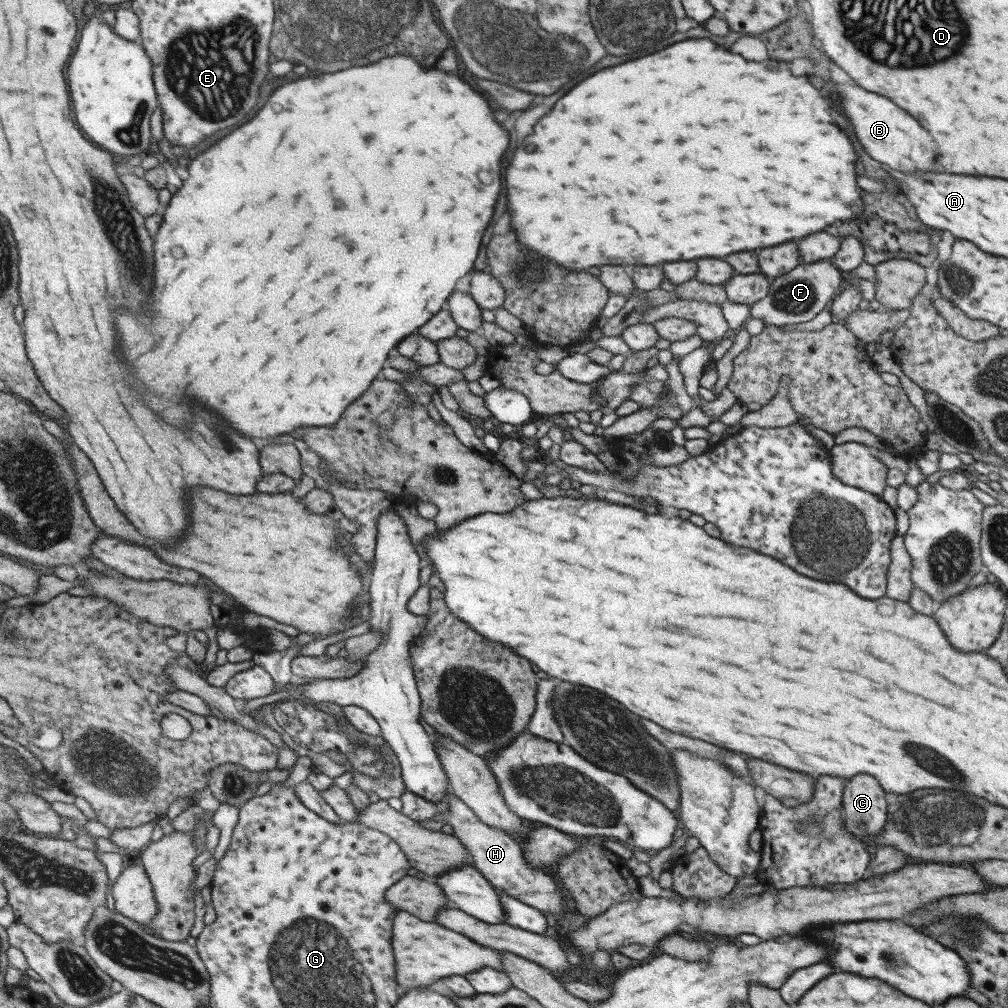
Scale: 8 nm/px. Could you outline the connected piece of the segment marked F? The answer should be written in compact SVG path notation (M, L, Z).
M826 260L799 262L793 270L770 281L767 294L749 307L750 316L773 326L799 324L811 320L823 308L828 308L843 284L841 272Z

